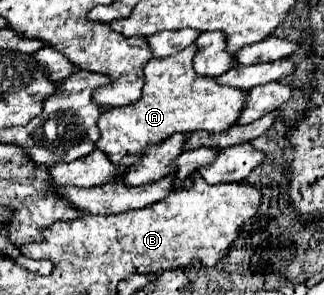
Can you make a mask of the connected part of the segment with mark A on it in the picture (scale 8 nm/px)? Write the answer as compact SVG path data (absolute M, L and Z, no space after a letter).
M193 44L193 46L187 46L185 50L181 50L173 56L149 60L147 66L145 66L145 84L143 84L141 98L133 104L119 106L119 108L109 108L109 110L101 112L99 122L97 122L101 138L95 142L95 148L105 152L117 168L133 166L133 162L137 162L137 158L141 158L141 154L145 152L145 148L149 144L159 144L159 142L163 142L165 138L169 138L177 132L179 134L189 134L189 132L197 132L201 128L205 132L219 134L221 130L227 130L229 126L233 126L235 120L239 118L239 112L245 104L245 92L237 90L237 88L231 88L231 86L221 86L213 78L197 76L193 72L195 50L197 50L197 46Z

